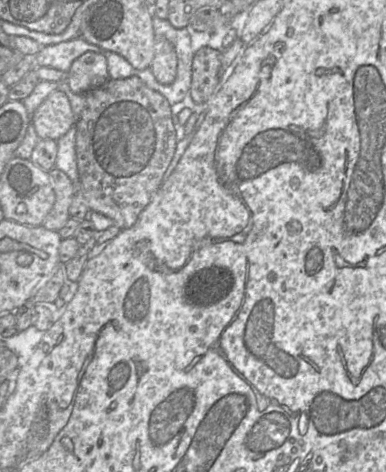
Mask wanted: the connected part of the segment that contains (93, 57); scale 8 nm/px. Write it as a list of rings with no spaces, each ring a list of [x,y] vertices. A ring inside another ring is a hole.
[[[85,52],[75,59],[66,73],[72,92],[86,94],[109,79],[106,58],[95,52]]]

